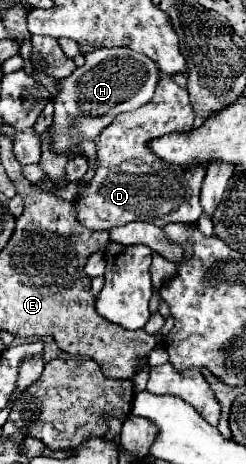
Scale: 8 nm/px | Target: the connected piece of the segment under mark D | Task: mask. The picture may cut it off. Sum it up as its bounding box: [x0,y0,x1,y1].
[74,76,206,230]

